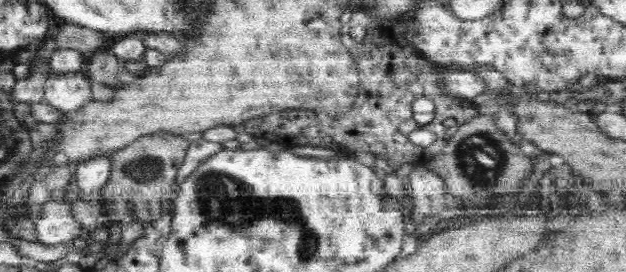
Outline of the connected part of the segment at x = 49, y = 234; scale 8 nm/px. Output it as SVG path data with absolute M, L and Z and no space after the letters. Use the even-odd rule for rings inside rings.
M63 199L51 200L42 205L41 217L35 220L35 239L41 245L59 245L59 243L67 243L79 237L82 224L74 218L72 212L72 204Z

